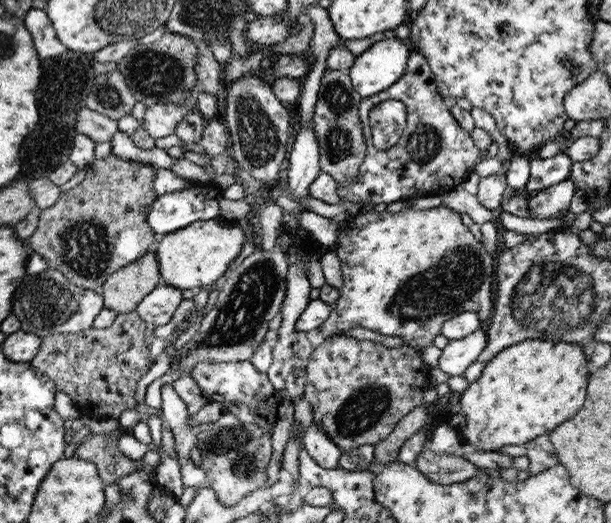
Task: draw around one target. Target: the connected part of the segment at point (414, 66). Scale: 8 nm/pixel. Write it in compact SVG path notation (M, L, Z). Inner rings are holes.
M419 52L409 54L405 73L385 91L363 98L358 115L366 144L366 155L357 178L338 186L340 201L369 201L374 205L397 200L435 197L458 189L480 163L480 150L469 133L453 118L446 99L437 92L437 80L427 59ZM396 100L406 107L406 127L389 150L377 150L372 143L370 112L379 103Z

